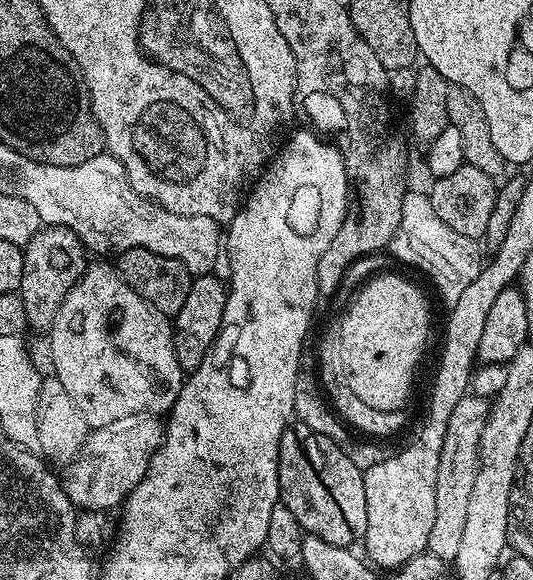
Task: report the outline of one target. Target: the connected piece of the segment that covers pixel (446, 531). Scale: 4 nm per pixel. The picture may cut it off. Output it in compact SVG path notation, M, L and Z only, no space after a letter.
M464 396L457 400L457 408L449 416L449 426L445 428L445 442L441 444L441 452L437 460L437 509L433 515L433 528L429 531L426 553L437 556L442 562L454 563L461 535L465 532L465 511L469 508L469 495L473 492L473 480L478 474L479 441L488 414L489 402L486 398Z

